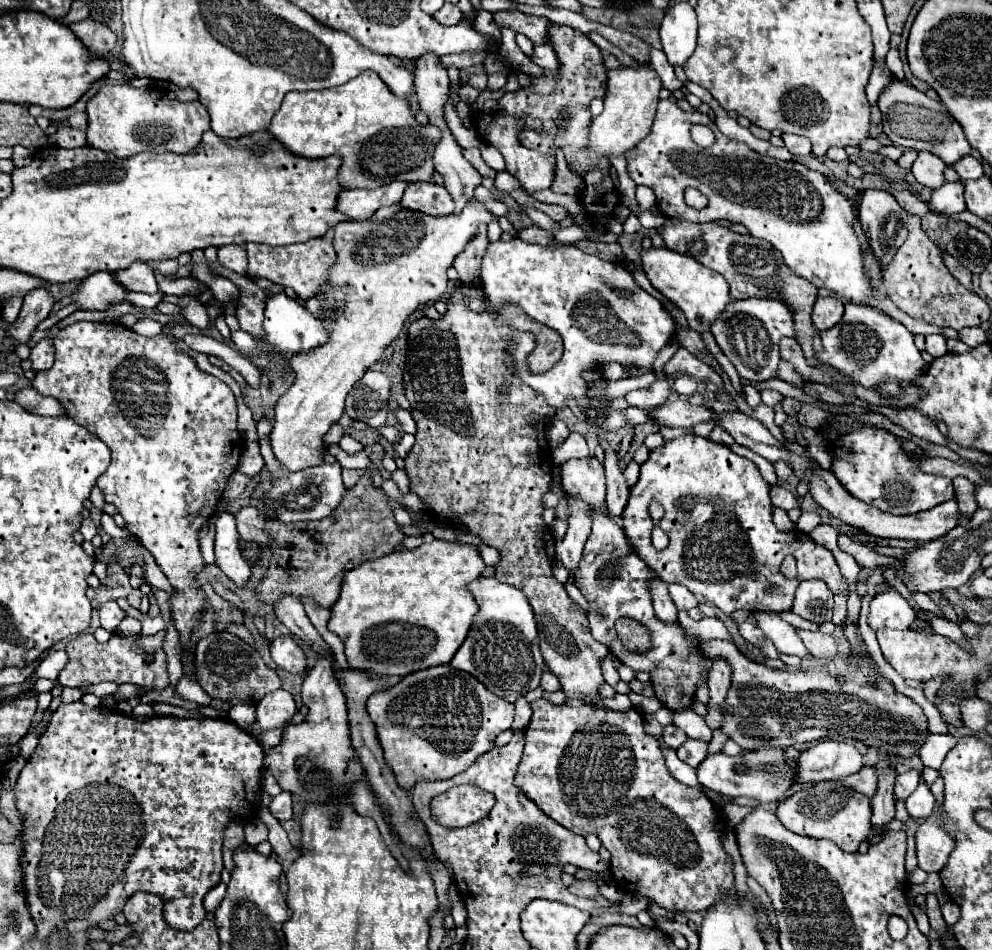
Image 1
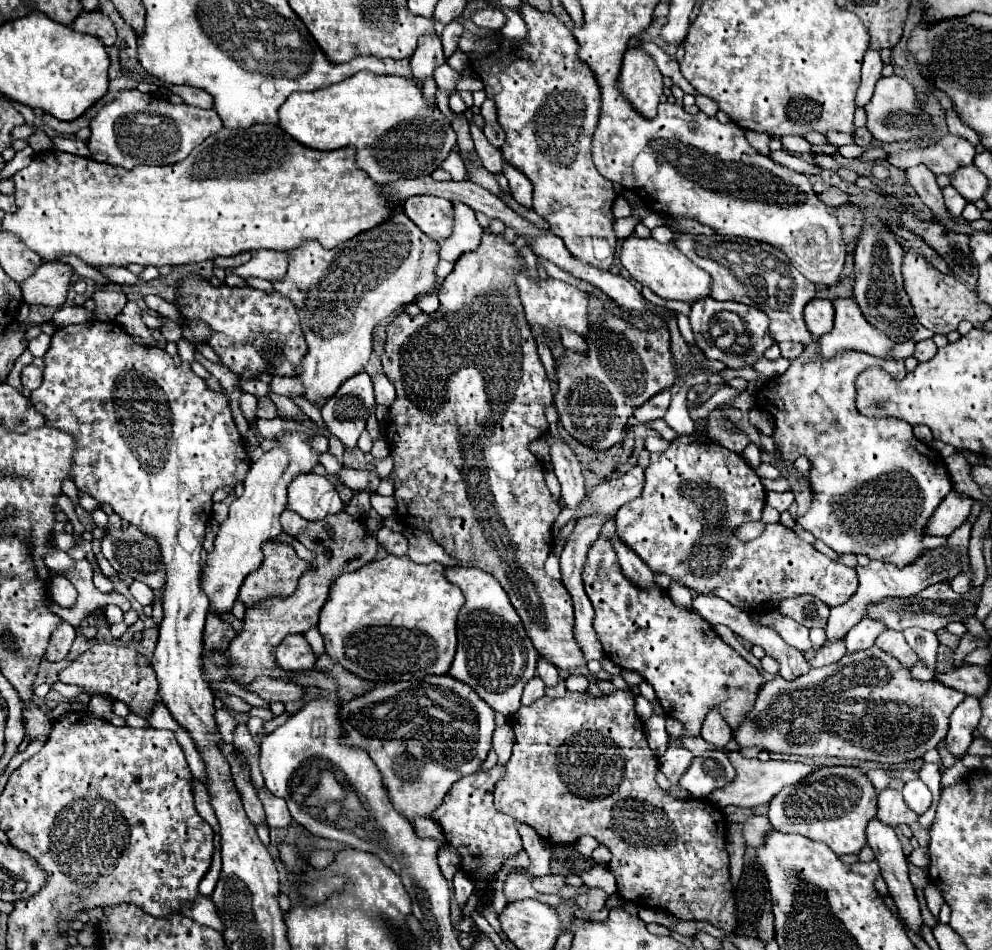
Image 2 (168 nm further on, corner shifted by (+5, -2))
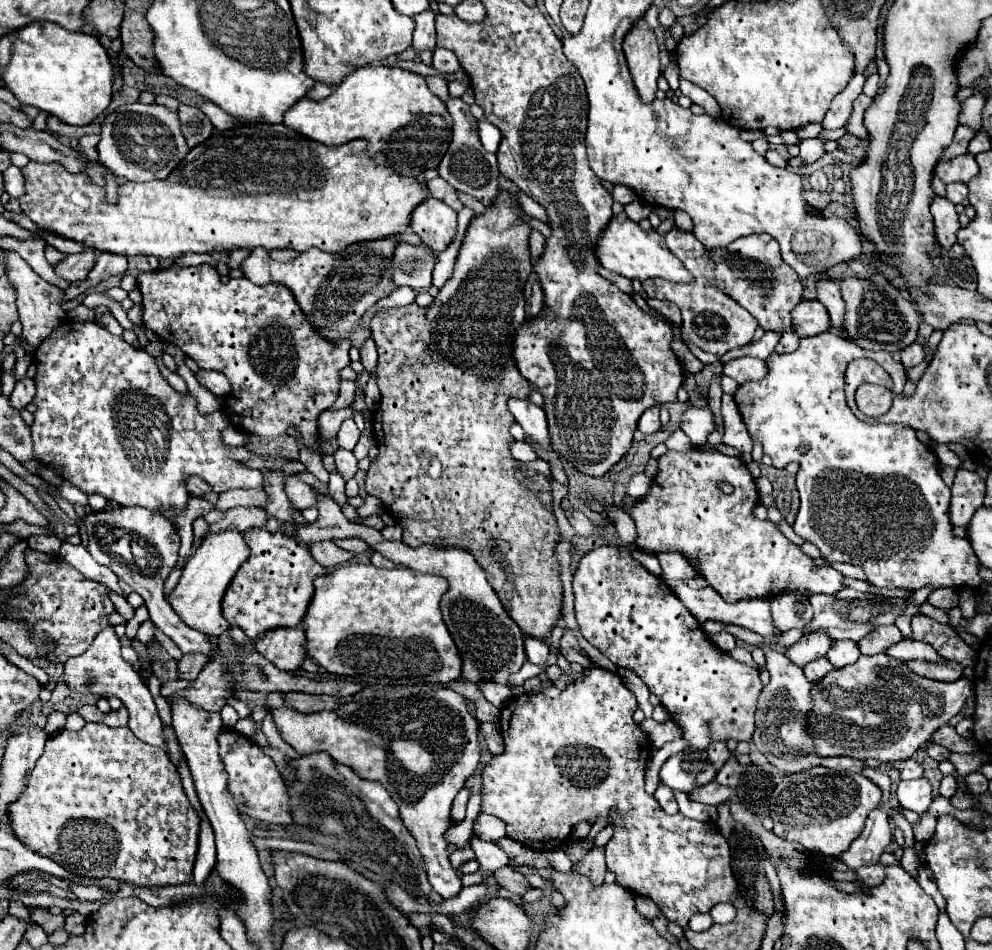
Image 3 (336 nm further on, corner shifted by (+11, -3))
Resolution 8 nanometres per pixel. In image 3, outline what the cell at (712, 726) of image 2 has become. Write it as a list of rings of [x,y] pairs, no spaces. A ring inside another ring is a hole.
[[[712,741],[706,751],[708,751],[708,757],[712,759],[712,763],[716,765],[716,769],[720,769],[726,763],[726,759],[730,757],[730,751],[724,741]]]

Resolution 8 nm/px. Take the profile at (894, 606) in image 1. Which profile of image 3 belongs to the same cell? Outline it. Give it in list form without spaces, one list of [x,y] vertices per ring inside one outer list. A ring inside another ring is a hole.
[[[838,639],[838,641],[832,643],[832,647],[826,653],[826,657],[830,659],[830,663],[836,669],[840,669],[840,667],[846,667],[846,665],[854,663],[860,657],[860,647],[852,639]]]

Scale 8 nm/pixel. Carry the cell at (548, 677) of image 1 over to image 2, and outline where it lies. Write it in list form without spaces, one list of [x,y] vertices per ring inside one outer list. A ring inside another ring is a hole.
[[[538,658],[536,672],[538,672],[540,678],[546,682],[546,686],[556,686],[556,684],[558,684],[558,670],[554,668],[554,664],[548,664],[546,660]]]

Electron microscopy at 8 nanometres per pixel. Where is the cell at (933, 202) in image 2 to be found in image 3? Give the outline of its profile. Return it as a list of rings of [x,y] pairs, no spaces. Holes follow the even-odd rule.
[[[932,197],[930,211],[934,215],[934,229],[936,229],[936,241],[942,249],[950,249],[952,243],[956,243],[956,233],[960,229],[958,213],[954,205],[944,197]]]

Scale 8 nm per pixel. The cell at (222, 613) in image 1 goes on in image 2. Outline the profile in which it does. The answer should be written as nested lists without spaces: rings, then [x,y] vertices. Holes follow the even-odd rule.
[[[208,612],[208,616],[206,616],[206,628],[204,628],[204,650],[206,652],[210,652],[214,648],[226,650],[230,640],[234,636],[236,636],[236,632],[230,628],[230,624],[226,624],[216,614]]]

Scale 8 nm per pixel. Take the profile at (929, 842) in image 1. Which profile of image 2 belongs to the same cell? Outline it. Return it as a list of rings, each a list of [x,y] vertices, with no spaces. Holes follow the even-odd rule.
[[[918,848],[918,850],[912,850],[910,854],[908,854],[908,862],[910,864],[914,864],[914,866],[918,866],[918,868],[928,868],[928,864],[930,864],[930,856],[928,856],[928,848]]]

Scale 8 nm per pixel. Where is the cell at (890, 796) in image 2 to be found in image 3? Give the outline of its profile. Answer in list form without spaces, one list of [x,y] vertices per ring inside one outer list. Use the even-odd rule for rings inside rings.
[[[878,807],[878,809],[870,811],[864,831],[850,845],[850,849],[840,855],[840,859],[850,869],[858,869],[862,865],[876,865],[880,855],[888,847],[890,839],[892,839],[892,831],[890,831],[888,815],[884,809]]]

